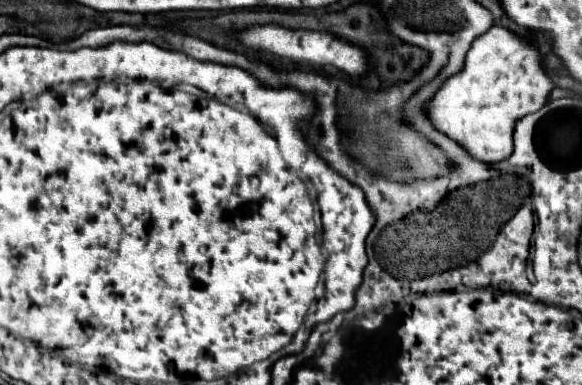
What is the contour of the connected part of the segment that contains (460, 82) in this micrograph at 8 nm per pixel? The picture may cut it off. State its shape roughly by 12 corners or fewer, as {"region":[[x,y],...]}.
{"region":[[492,26],[424,104],[472,158],[514,152],[552,80],[538,46]]}

